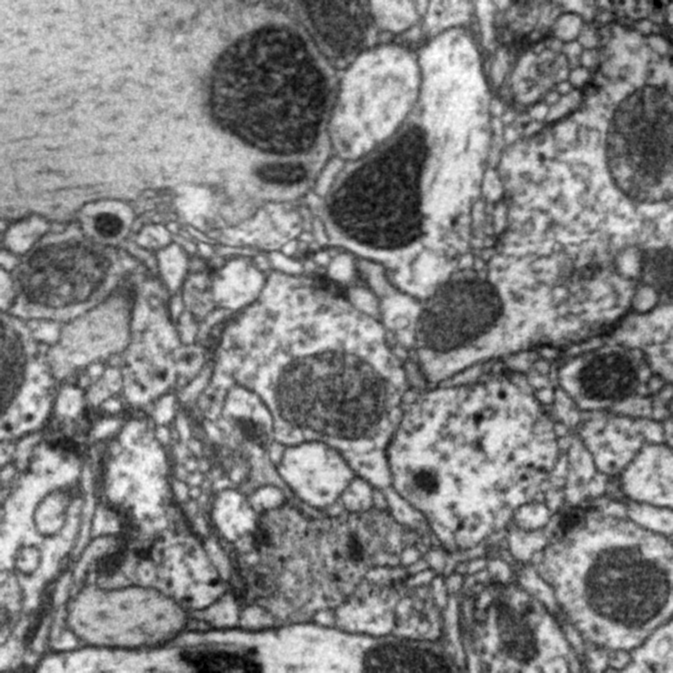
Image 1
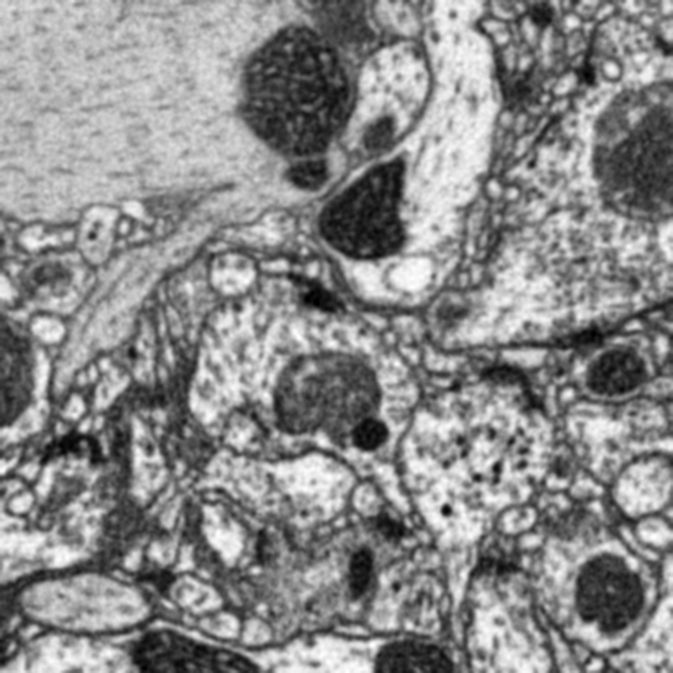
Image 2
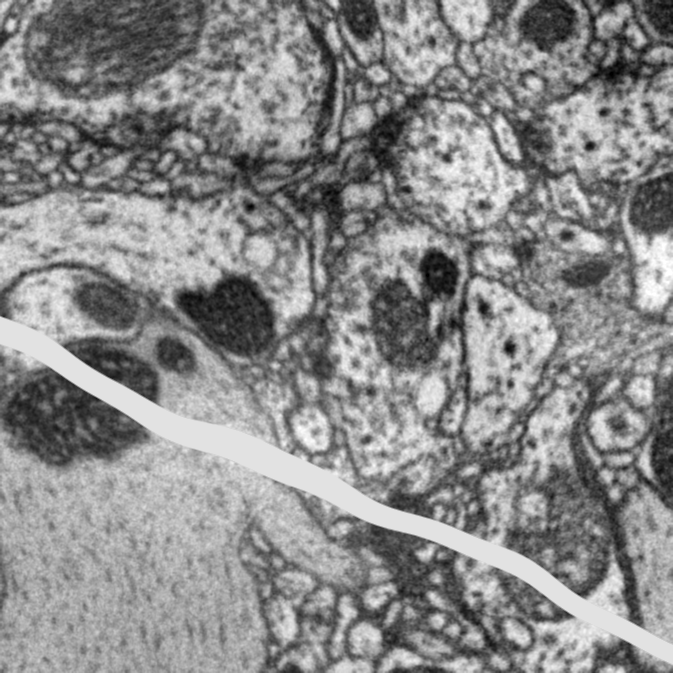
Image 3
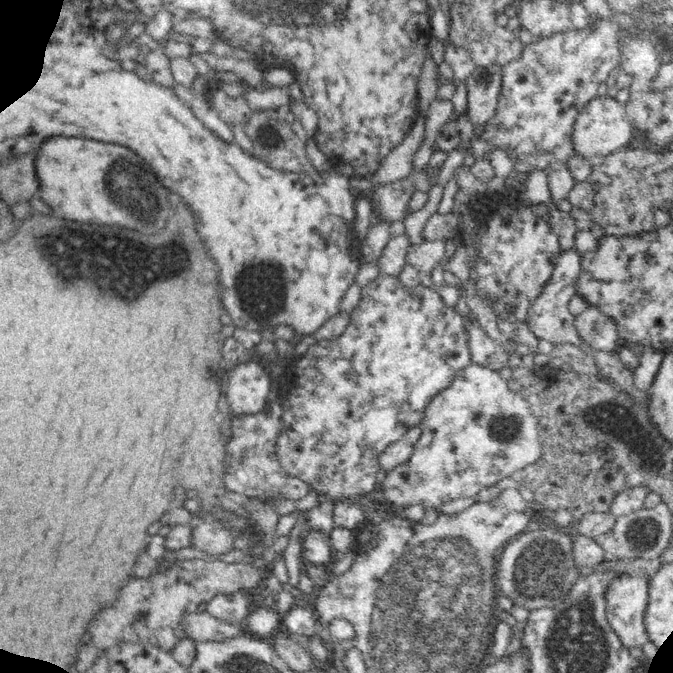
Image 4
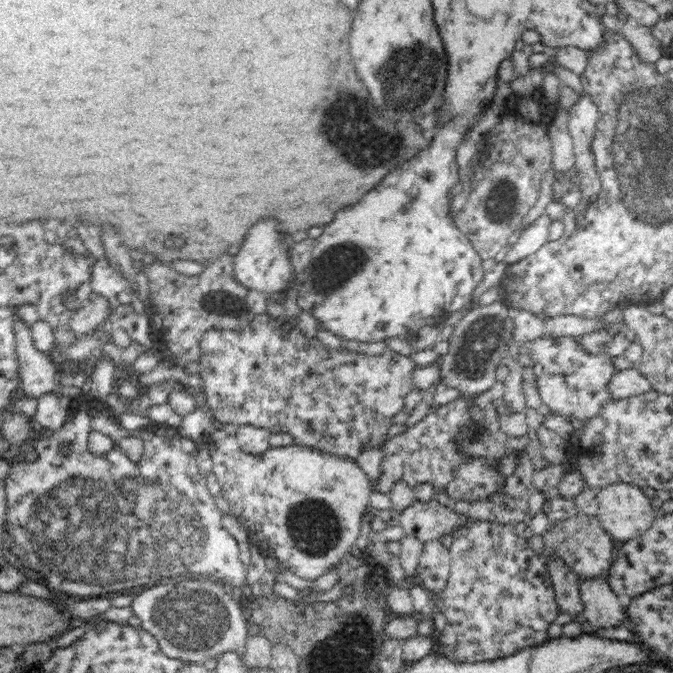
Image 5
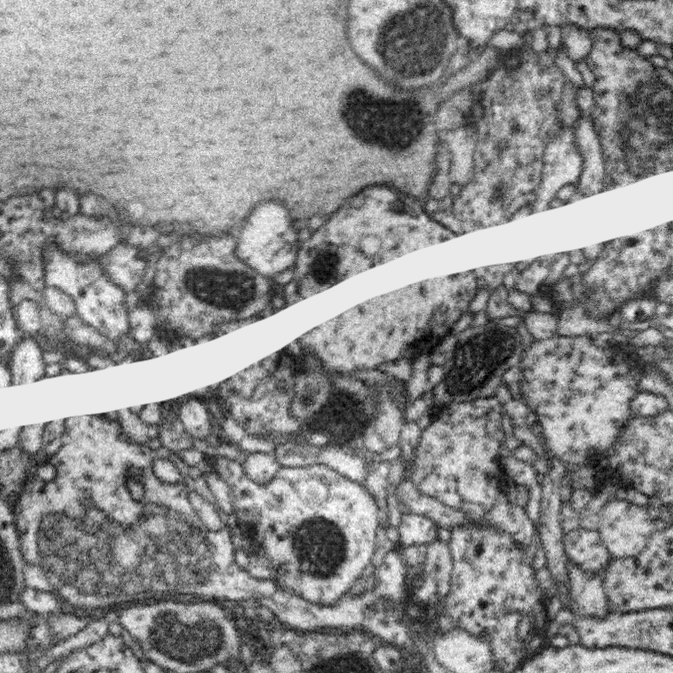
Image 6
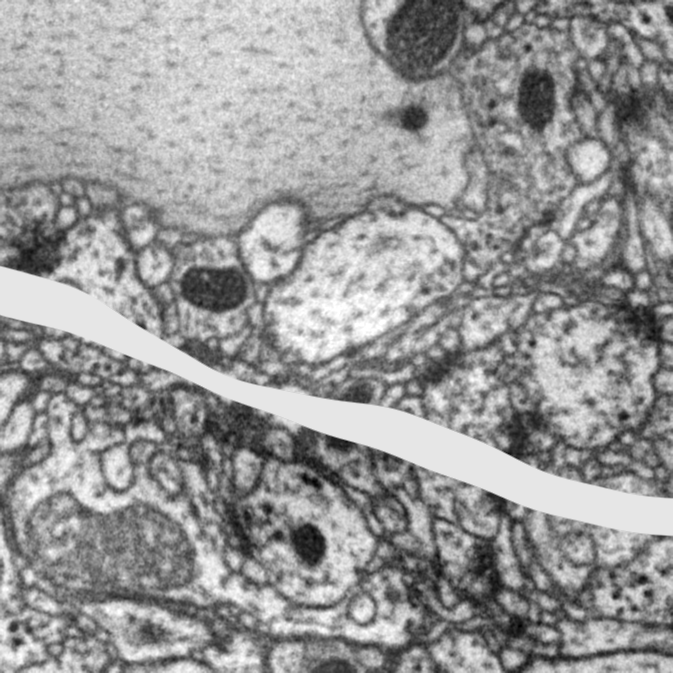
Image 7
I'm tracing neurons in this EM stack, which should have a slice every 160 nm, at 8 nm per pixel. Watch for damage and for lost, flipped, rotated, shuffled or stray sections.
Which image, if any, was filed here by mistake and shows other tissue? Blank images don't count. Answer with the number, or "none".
none

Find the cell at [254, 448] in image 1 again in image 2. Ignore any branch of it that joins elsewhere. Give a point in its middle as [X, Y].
[242, 434]

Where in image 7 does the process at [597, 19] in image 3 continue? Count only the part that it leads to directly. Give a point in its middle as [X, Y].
[545, 544]

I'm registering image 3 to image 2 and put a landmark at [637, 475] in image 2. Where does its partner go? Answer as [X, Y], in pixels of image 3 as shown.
[442, 3]

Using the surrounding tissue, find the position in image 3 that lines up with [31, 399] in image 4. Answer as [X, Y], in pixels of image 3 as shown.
[100, 551]

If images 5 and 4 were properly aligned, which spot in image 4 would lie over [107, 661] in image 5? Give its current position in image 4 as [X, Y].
[554, 669]

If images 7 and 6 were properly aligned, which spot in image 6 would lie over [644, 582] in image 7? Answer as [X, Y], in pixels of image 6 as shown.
[650, 577]

